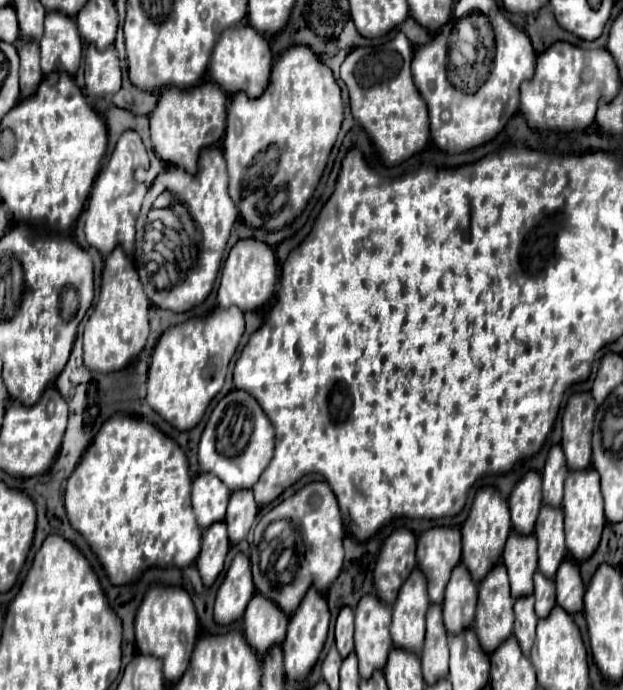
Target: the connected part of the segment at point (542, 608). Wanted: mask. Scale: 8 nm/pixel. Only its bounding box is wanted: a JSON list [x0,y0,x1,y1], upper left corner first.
[534,572,556,618]

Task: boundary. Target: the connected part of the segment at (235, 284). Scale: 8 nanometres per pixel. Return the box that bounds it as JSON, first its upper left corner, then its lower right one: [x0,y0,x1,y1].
[218,238,276,310]

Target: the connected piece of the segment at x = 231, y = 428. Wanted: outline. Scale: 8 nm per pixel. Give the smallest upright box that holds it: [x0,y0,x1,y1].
[198,390,274,492]

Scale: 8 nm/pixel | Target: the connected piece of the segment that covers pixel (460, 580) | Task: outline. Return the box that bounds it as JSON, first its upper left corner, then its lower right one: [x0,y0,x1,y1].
[444,564,478,632]

